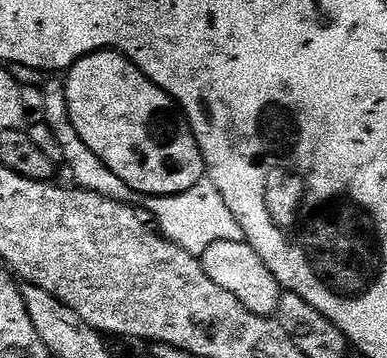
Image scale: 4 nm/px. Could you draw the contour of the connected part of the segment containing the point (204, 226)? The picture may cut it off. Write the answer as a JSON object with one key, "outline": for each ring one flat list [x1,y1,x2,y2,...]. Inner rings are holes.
{"outline":[[58,79,58,81,51,82,49,86,47,85,44,86,44,89,46,88,45,121,49,125,30,124,27,132,31,143,35,143,35,147,39,147,39,151,43,151,43,155,47,155,47,159,61,163,65,157,66,163,69,164,69,173,77,180,74,182,80,188,95,191,112,201,124,201,126,205,140,206,142,210,145,208,154,217,152,220,161,236,171,243,183,247,183,251,194,255,205,253,207,247,211,247,211,243,245,240,243,227,239,227,239,219,235,219,235,215,231,215,231,207,227,207,227,203,223,203,223,195,219,195,219,191,208,179,195,183,195,187,170,197,146,197,136,193,131,187,127,187,127,183,123,183,123,179,119,179,119,175,115,175,115,171,108,169,97,158,95,151,91,151,91,147,87,147,87,143,83,143,83,139,79,139,67,111,64,80]]}

